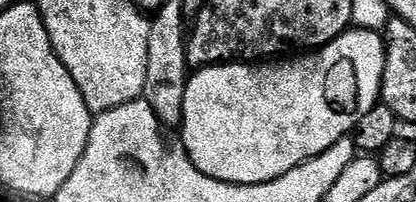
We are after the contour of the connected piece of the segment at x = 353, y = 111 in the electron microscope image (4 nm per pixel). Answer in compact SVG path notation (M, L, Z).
M351 29L345 31L340 37L336 37L328 45L309 53L298 53L293 57L279 58L277 61L219 63L217 67L203 67L195 70L191 74L184 93L184 117L180 124L180 132L182 131L180 145L185 149L186 156L192 161L192 165L196 165L196 169L200 169L200 173L204 173L213 179L219 179L225 183L243 183L244 185L256 185L257 183L272 181L281 172L296 169L296 165L324 153L332 145L336 145L336 141L347 138L358 124L359 114L379 106L382 98L385 60L386 40L379 32Z

